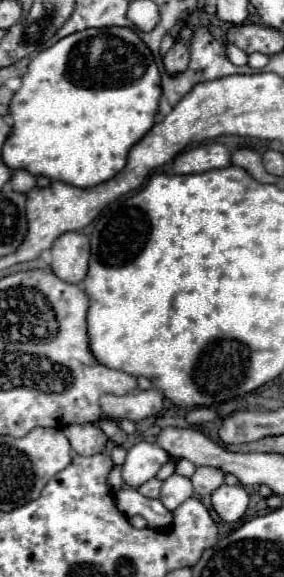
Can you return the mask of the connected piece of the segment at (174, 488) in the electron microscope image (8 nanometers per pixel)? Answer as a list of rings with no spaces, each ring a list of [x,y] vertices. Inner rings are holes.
[[[170,475],[164,483],[162,483],[162,489],[160,489],[160,501],[164,503],[166,509],[174,511],[184,499],[192,497],[194,495],[194,489],[192,489],[192,483],[190,479],[182,477],[182,475]]]

